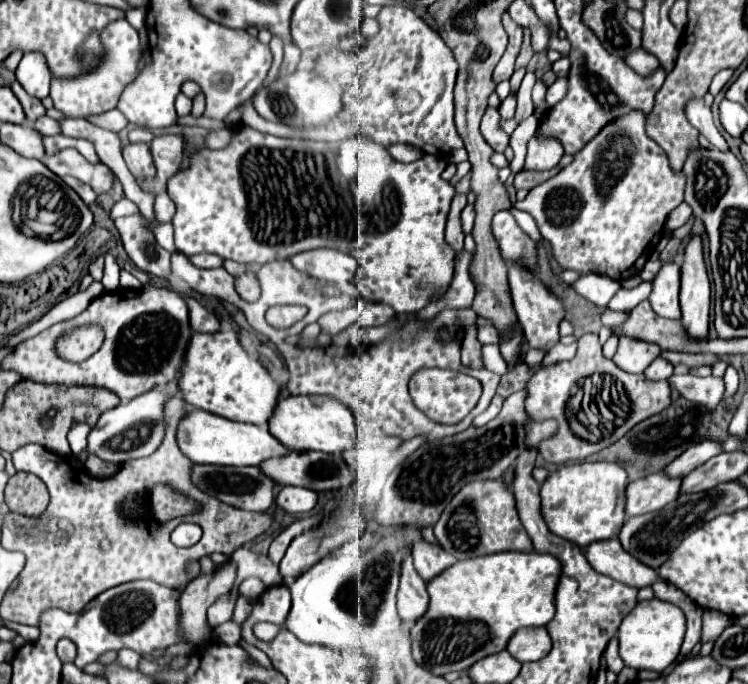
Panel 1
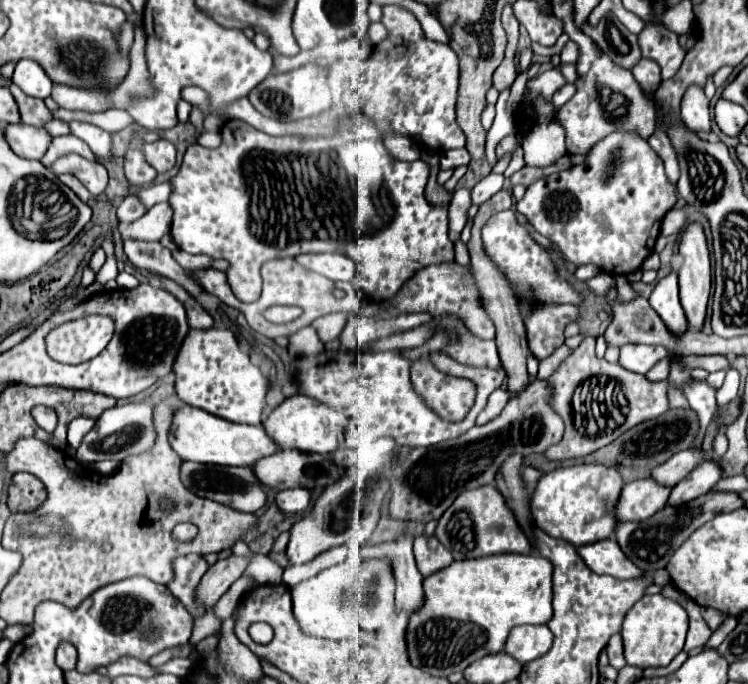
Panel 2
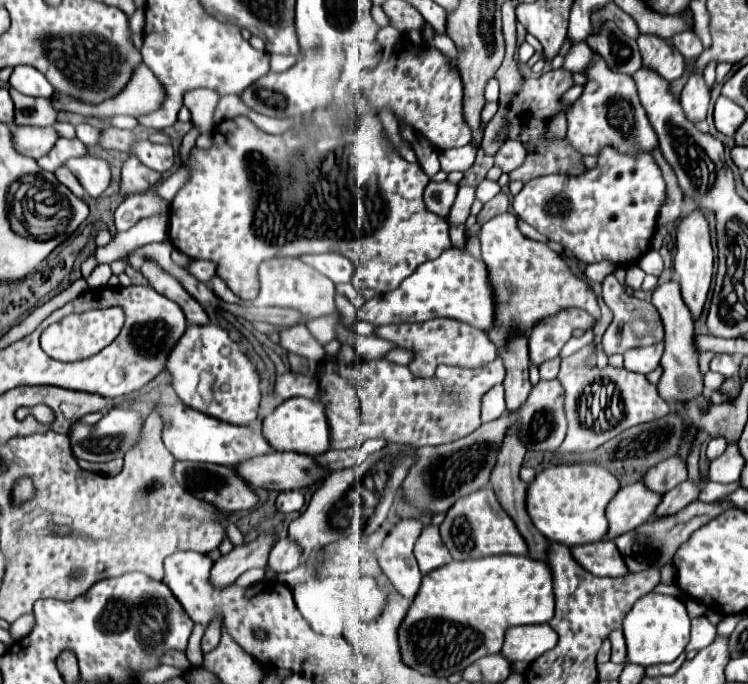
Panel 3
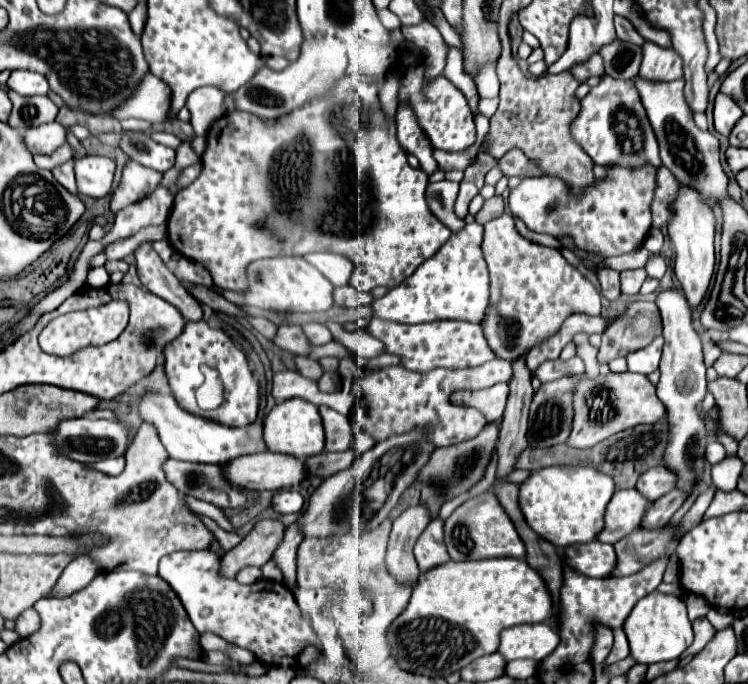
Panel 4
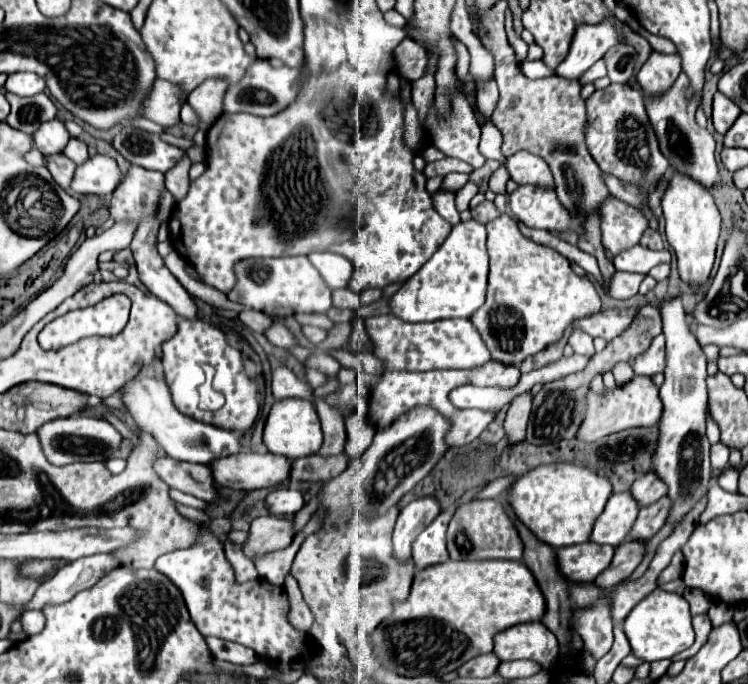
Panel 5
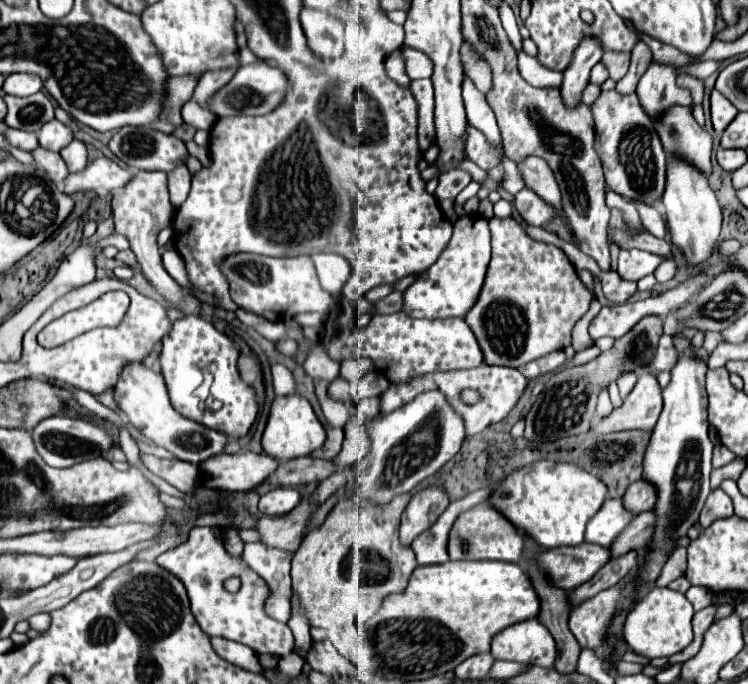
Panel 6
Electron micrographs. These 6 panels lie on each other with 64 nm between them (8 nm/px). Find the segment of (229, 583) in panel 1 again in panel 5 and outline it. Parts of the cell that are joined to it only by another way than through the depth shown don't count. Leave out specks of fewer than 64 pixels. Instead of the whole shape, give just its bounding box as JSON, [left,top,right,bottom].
[244,516,294,558]

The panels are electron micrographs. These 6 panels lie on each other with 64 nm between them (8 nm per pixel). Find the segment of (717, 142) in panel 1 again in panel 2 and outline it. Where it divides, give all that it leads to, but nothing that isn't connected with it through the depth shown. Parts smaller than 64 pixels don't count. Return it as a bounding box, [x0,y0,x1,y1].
[680,84,710,130]

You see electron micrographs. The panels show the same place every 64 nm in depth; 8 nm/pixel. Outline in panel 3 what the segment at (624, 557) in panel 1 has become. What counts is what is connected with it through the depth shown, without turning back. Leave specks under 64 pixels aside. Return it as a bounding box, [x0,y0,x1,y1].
[570,540,624,576]

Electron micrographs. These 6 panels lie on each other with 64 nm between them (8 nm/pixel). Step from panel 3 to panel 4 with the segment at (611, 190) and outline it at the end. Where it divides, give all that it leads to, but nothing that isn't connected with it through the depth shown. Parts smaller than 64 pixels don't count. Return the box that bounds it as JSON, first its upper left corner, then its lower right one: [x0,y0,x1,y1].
[510,166,656,260]

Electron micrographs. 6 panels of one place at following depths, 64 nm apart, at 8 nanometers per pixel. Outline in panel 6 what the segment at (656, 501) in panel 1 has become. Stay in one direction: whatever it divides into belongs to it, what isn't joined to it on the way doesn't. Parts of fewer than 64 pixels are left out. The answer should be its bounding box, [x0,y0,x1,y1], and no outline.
[586,500,634,546]

